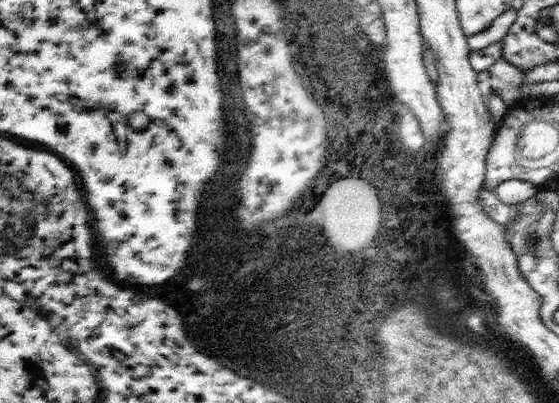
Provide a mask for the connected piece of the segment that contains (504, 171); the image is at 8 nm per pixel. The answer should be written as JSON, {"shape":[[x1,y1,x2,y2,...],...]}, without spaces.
{"shape":[[506,123,498,125,494,145,490,149,490,155,486,157,486,179,484,179,484,189,494,191,500,183,508,181,514,173,514,145,516,145,518,135,510,135]]}

